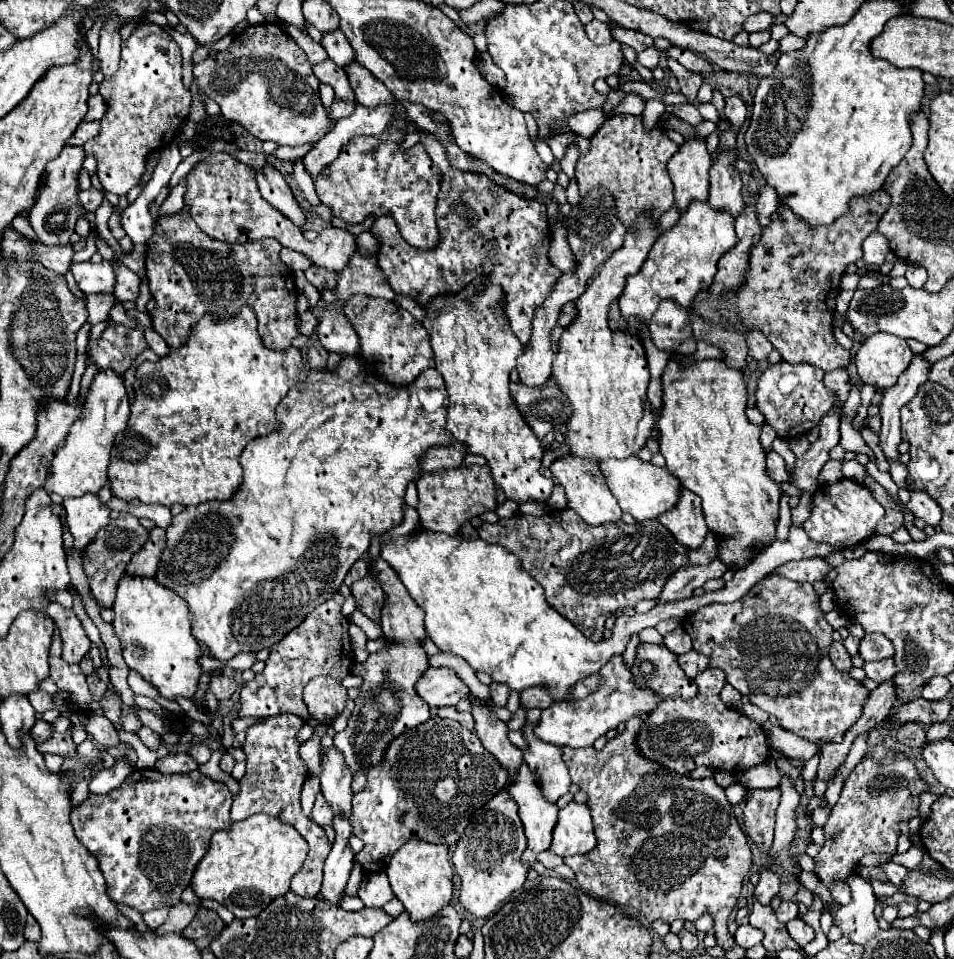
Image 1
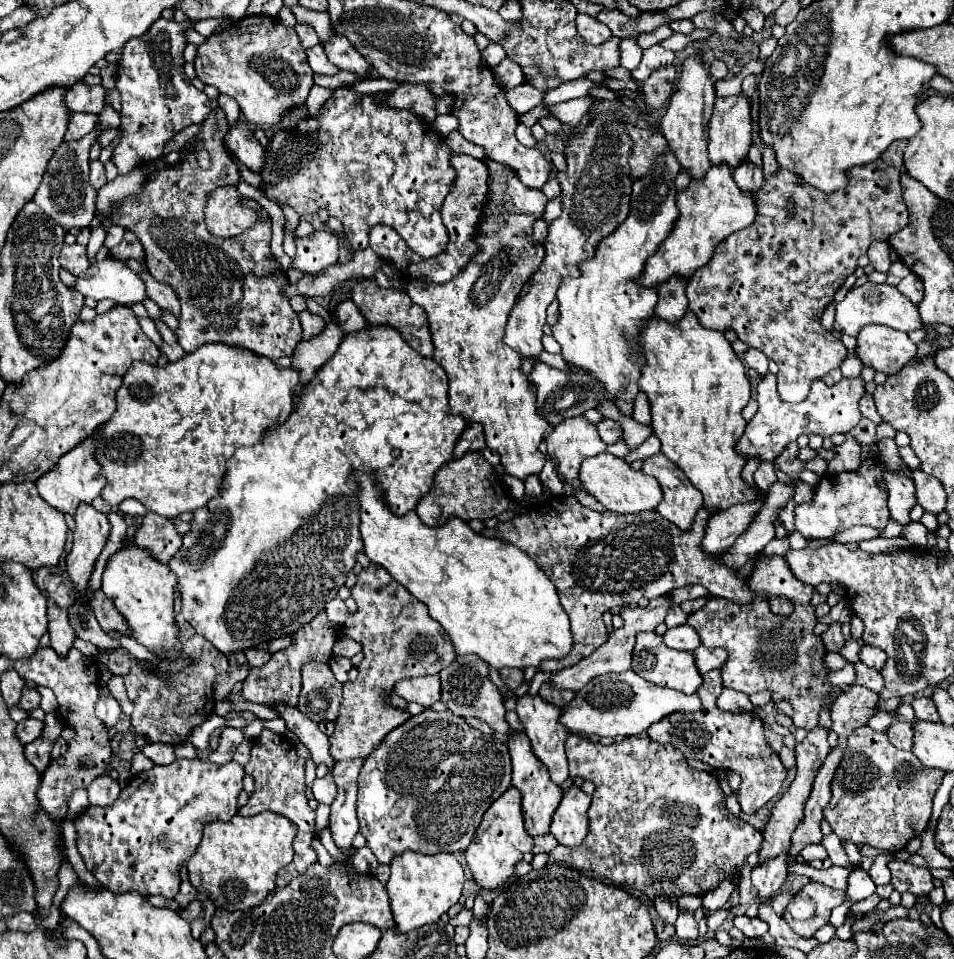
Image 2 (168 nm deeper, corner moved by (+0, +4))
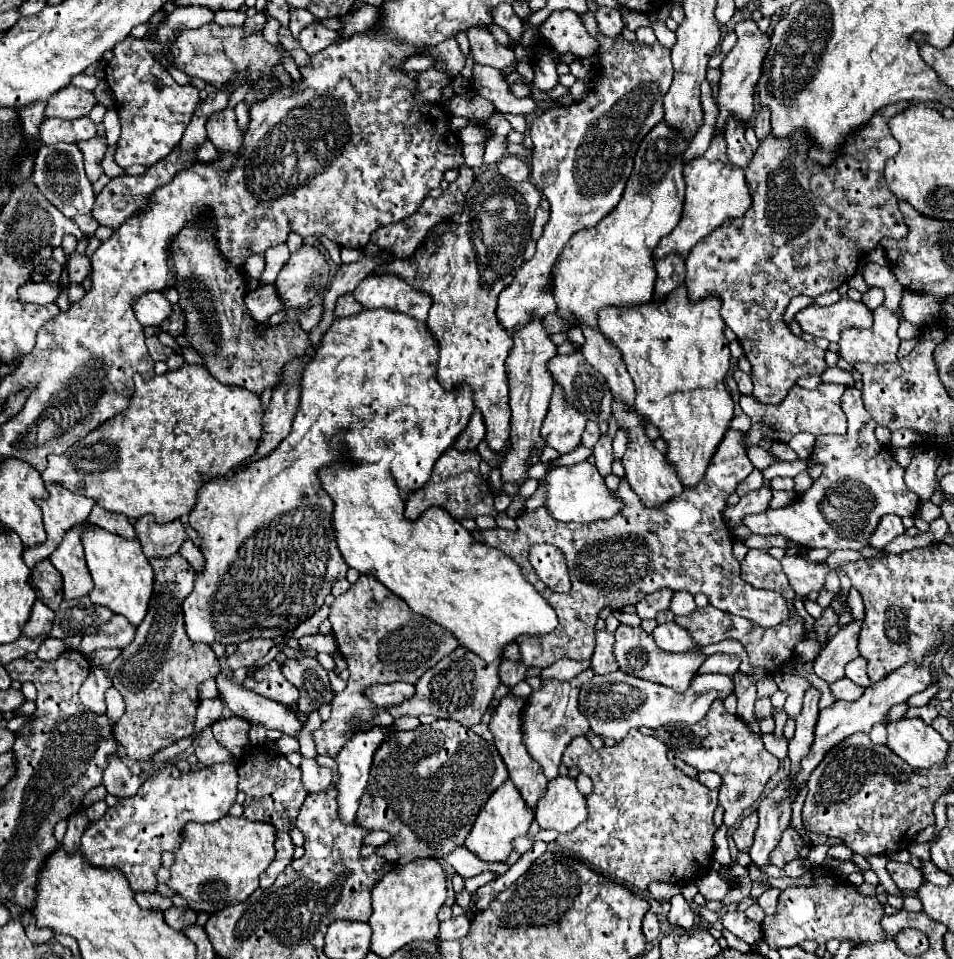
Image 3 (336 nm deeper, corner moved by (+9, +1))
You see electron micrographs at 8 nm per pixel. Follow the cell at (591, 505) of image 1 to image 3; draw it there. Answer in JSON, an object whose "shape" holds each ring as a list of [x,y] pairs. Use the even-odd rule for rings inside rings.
{"shape":[[[556,384],[548,414],[540,430],[540,436],[546,440],[546,446],[554,448],[562,456],[572,452],[574,448],[580,446],[580,438],[586,428],[586,422],[588,420],[580,412],[576,412],[576,408],[566,404],[560,386]]]}

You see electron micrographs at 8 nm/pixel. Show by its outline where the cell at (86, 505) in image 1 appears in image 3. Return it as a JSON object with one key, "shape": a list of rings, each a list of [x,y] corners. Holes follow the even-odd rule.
{"shape":[[[84,522],[68,530],[64,534],[62,544],[56,548],[56,552],[50,554],[50,562],[56,566],[56,570],[64,578],[64,598],[66,600],[84,598],[94,588],[90,572],[86,568],[84,546],[82,546],[82,534],[88,530],[86,526],[92,526],[92,524]]]}

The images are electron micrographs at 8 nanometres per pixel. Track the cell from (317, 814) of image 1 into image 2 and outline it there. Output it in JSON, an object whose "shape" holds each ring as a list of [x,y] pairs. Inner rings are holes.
{"shape":[[[327,773],[325,777],[317,777],[311,785],[311,791],[313,791],[313,797],[319,801],[319,803],[325,803],[325,805],[331,805],[333,803],[333,797],[335,797],[335,785],[333,785],[333,775]]]}

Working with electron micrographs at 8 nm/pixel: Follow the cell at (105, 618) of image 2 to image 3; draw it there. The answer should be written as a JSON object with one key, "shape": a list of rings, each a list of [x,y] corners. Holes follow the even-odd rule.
{"shape":[[[114,614],[108,622],[104,622],[96,634],[88,634],[80,642],[80,652],[88,658],[92,652],[100,648],[124,648],[134,640],[136,628],[124,618]]]}

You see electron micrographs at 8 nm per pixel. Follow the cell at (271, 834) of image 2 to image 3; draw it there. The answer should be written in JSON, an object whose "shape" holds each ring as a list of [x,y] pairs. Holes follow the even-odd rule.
{"shape":[[[224,816],[210,824],[186,824],[184,844],[174,854],[168,886],[178,892],[196,912],[218,912],[220,908],[244,902],[256,888],[260,874],[272,864],[276,828],[268,822],[250,822],[240,816]]]}

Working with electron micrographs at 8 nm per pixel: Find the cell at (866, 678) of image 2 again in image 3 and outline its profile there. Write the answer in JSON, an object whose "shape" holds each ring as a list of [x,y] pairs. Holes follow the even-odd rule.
{"shape":[[[840,678],[838,682],[834,682],[830,686],[830,690],[834,692],[834,696],[838,700],[858,700],[864,694],[866,688],[856,684],[856,682],[852,682],[852,680],[848,680],[848,678]]]}

